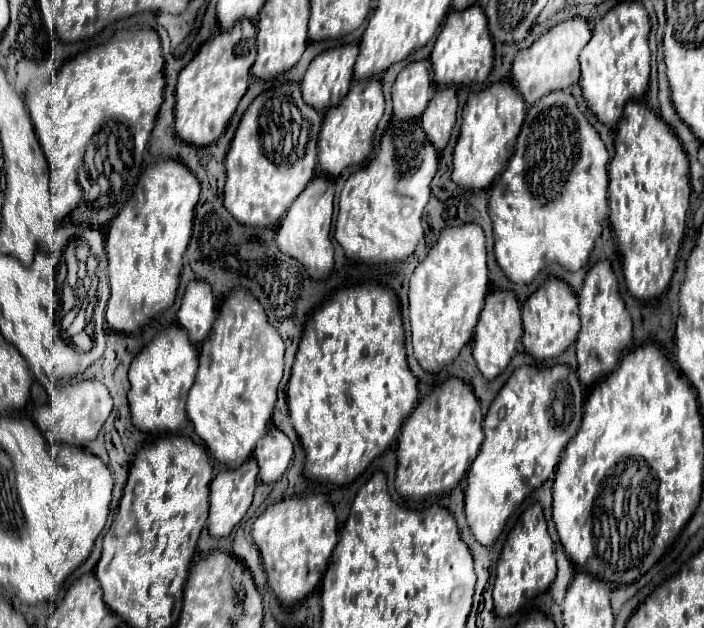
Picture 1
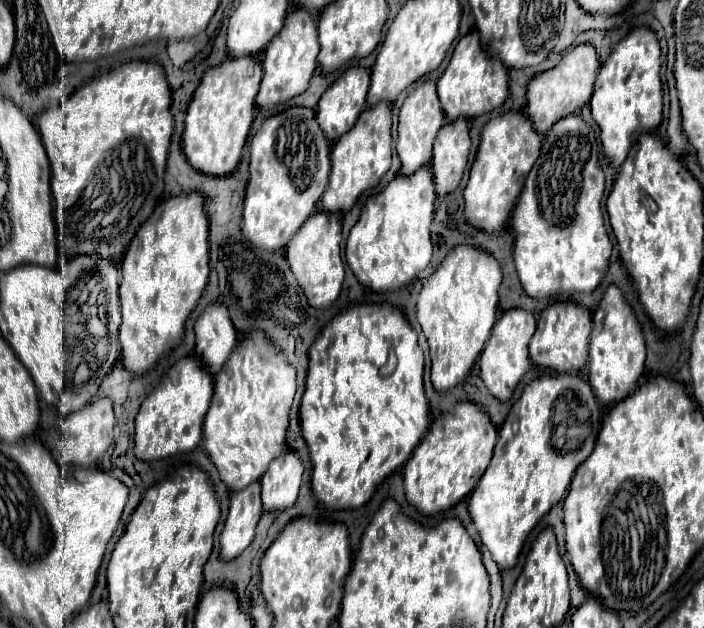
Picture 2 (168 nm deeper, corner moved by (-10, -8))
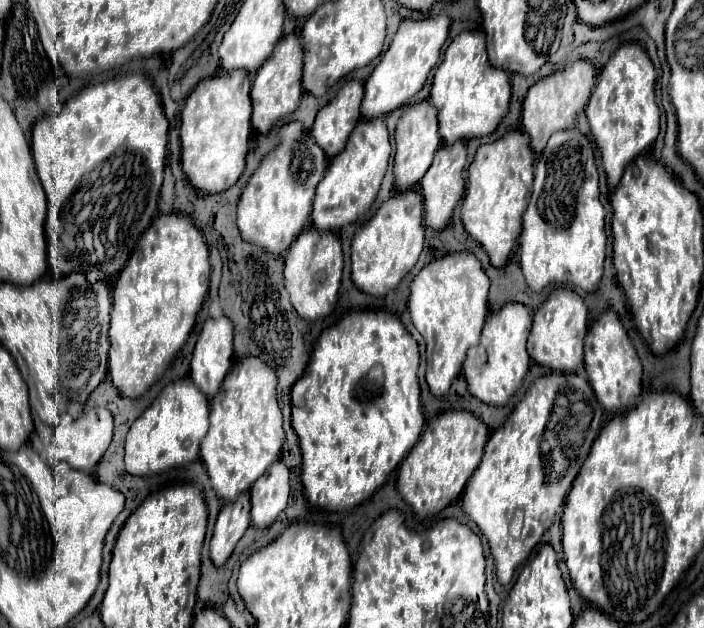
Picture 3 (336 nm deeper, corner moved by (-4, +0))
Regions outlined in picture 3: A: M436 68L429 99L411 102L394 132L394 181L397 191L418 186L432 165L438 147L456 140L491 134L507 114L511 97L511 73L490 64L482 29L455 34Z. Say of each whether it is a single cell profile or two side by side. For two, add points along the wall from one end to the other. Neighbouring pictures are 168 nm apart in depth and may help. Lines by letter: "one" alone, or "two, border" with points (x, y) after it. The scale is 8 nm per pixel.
A: two, border (429, 99), (428, 101), (437, 114), (438, 132), (443, 142)

